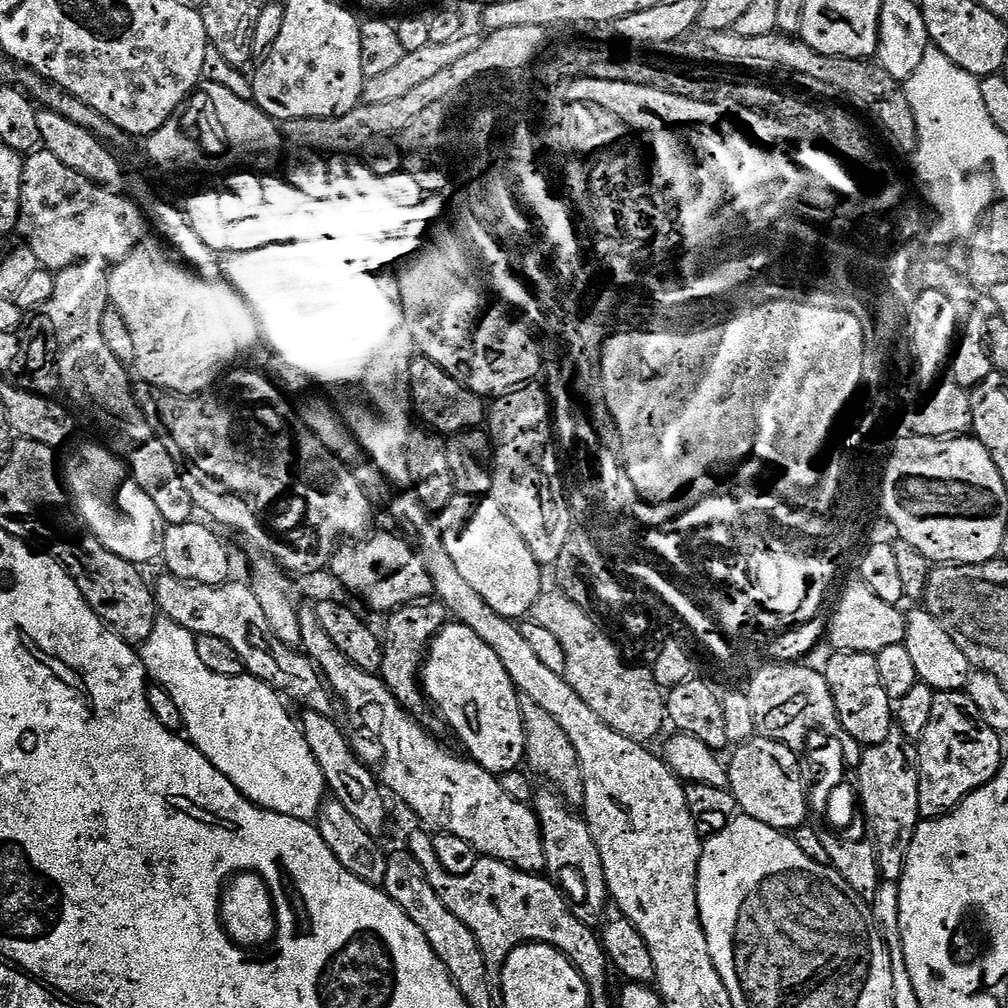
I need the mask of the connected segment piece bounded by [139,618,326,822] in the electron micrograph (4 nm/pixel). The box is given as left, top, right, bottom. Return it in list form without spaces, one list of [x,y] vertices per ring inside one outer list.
[[[167,618],[157,619],[150,638],[146,638],[139,654],[149,681],[162,685],[166,694],[170,694],[170,698],[174,698],[174,703],[178,705],[187,739],[215,768],[226,774],[226,778],[230,778],[230,782],[251,804],[274,814],[286,814],[286,818],[312,822],[319,817],[320,808],[326,799],[324,775],[306,742],[303,727],[288,717],[289,705],[279,692],[275,692],[266,682],[247,674],[234,678],[214,674],[214,670],[202,666],[196,635]]]

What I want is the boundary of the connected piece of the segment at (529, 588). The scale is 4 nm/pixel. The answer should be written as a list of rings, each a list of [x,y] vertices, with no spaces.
[[[457,494],[449,502],[442,519],[446,554],[454,558],[458,574],[470,582],[477,594],[482,594],[486,606],[490,606],[490,610],[498,615],[513,622],[527,617],[542,591],[542,565],[534,558],[534,554],[530,554],[530,546],[522,542],[522,534],[514,530],[514,522],[506,518],[502,506],[498,506],[498,502],[491,498],[477,502],[471,496]]]

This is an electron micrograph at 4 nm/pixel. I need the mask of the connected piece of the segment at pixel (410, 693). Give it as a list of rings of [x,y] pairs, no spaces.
[[[429,598],[387,613],[386,620],[388,620],[388,625],[382,628],[384,649],[382,650],[382,666],[378,675],[390,690],[390,694],[394,694],[396,701],[407,710],[409,716],[419,720],[425,728],[435,729],[437,717],[430,707],[428,697],[424,695],[422,669],[432,637],[450,622],[448,607],[440,600]]]

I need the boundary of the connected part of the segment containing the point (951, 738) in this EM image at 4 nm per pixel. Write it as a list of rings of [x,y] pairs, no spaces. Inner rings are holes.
[[[967,691],[936,692],[930,709],[929,722],[918,741],[918,763],[920,765],[920,785],[918,786],[918,806],[924,818],[935,818],[952,811],[972,792],[983,784],[989,784],[1000,773],[1000,765],[1005,763],[1004,748],[1000,745],[1001,733],[990,730],[978,714],[978,706],[970,702]]]

